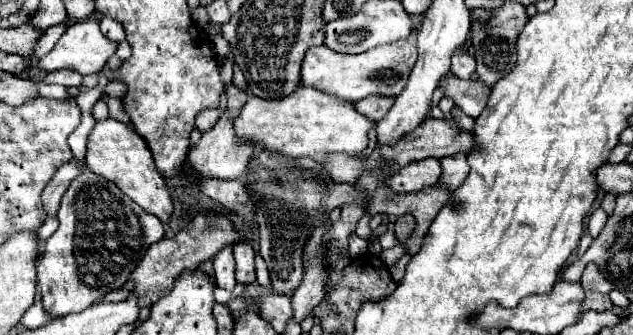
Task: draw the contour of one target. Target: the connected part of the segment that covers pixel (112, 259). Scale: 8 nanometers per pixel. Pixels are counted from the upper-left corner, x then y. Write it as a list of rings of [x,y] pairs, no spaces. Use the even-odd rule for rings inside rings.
[[[94,87],[76,97],[82,111],[82,125],[68,137],[68,143],[74,157],[82,160],[82,175],[78,175],[64,193],[58,211],[60,227],[44,243],[44,255],[36,267],[42,305],[50,317],[64,317],[68,313],[84,311],[110,291],[120,289],[128,281],[130,273],[138,267],[138,261],[142,261],[146,249],[164,237],[164,225],[160,219],[146,213],[114,183],[94,175],[86,167],[86,145],[90,129],[94,127],[90,109],[102,93],[102,87]],[[86,281],[94,281],[94,285]],[[100,283],[108,283],[108,289]]]

